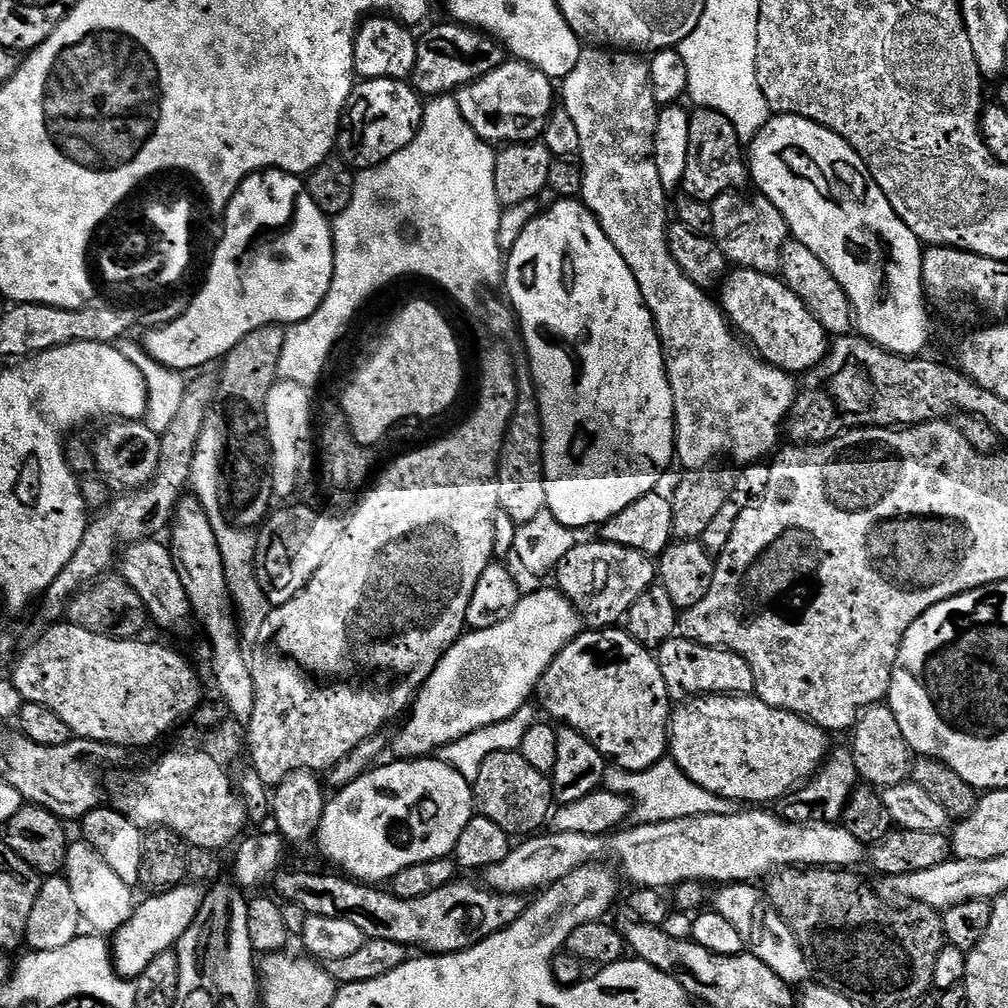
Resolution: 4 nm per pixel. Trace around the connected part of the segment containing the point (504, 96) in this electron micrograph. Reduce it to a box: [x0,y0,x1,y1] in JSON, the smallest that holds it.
[455,60,558,145]

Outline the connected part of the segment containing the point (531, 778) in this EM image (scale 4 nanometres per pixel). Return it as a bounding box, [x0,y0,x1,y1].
[474,751,553,838]

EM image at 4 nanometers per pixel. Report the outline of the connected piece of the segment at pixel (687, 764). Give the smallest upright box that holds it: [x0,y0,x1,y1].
[670,694,830,806]

